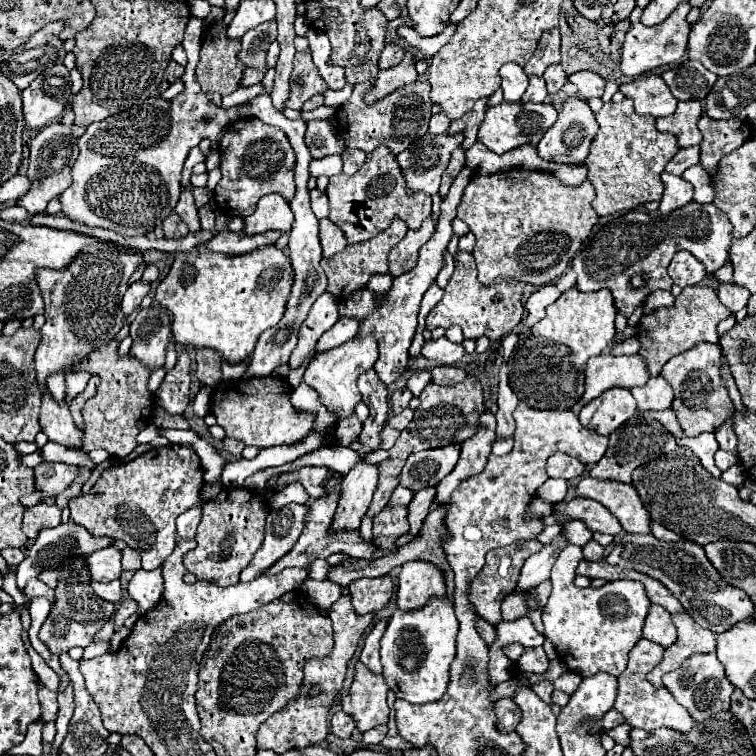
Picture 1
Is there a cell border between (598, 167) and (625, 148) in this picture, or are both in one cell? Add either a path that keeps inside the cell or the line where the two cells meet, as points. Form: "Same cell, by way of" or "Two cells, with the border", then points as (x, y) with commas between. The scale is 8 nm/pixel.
Same cell, by way of (612, 163)

